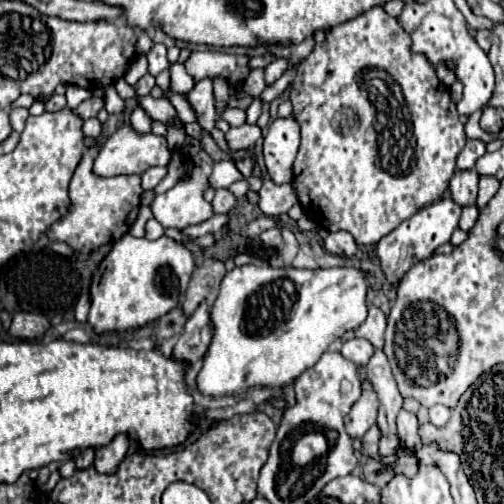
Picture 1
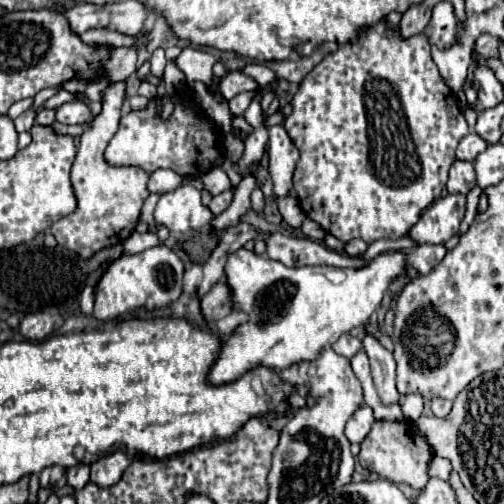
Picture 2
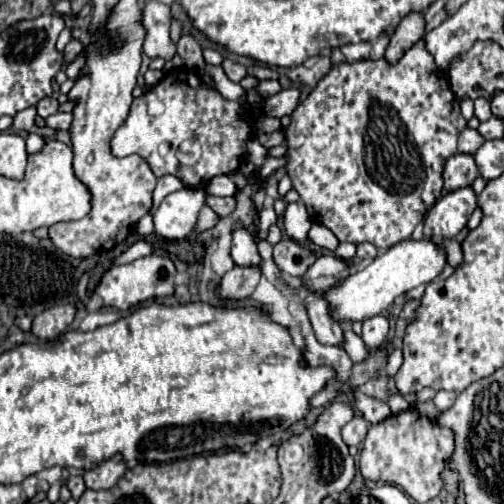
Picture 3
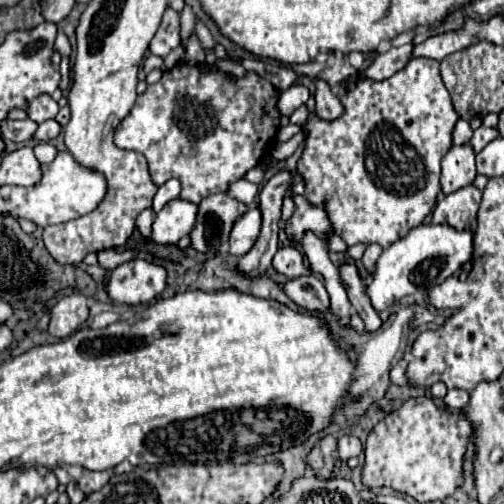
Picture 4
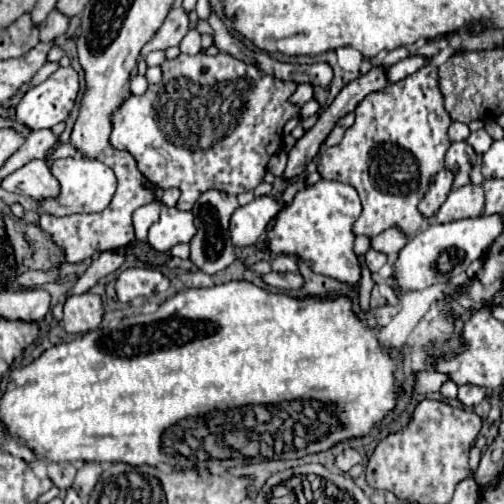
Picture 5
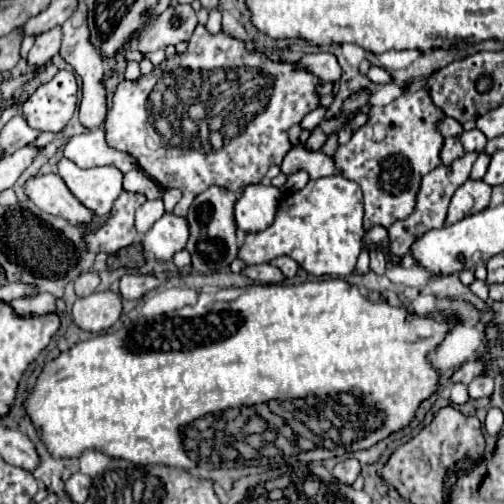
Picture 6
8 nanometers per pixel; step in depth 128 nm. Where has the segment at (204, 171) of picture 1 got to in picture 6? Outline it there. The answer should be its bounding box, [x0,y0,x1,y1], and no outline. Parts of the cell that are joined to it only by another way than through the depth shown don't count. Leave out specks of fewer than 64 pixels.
[144,214,190,260]

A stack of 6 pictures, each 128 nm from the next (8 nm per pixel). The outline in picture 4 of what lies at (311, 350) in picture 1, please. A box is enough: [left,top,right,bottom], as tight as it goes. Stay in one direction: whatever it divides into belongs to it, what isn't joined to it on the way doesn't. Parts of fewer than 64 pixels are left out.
[230,208,472,312]

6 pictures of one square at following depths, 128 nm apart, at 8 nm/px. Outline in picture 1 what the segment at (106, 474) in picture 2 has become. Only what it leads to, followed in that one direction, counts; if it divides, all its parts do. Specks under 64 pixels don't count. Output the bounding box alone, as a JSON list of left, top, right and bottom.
[94,434,130,474]

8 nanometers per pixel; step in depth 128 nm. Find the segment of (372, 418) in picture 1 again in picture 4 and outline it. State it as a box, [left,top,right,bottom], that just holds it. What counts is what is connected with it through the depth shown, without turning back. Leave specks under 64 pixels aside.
[338,434,362,462]

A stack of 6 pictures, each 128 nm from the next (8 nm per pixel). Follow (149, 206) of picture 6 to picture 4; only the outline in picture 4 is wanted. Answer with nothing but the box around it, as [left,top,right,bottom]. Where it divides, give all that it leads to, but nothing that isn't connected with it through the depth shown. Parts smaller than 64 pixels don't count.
[136,208,154,236]

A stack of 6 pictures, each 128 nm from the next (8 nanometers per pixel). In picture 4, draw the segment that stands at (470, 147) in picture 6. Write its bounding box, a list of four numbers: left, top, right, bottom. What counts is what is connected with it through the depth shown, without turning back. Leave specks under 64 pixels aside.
[470,126,498,152]

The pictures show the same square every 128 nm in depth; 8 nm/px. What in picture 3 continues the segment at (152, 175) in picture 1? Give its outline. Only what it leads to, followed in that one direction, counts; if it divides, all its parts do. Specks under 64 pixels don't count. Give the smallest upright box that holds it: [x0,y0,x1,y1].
[154,176,184,206]

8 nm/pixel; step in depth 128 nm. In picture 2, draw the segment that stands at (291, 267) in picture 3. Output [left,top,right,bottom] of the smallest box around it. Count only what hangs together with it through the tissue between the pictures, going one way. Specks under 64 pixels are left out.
[266,232,370,266]

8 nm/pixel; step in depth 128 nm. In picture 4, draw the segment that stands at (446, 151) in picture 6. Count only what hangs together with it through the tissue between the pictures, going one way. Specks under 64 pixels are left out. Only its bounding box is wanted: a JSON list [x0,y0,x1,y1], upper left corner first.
[440,146,476,194]

